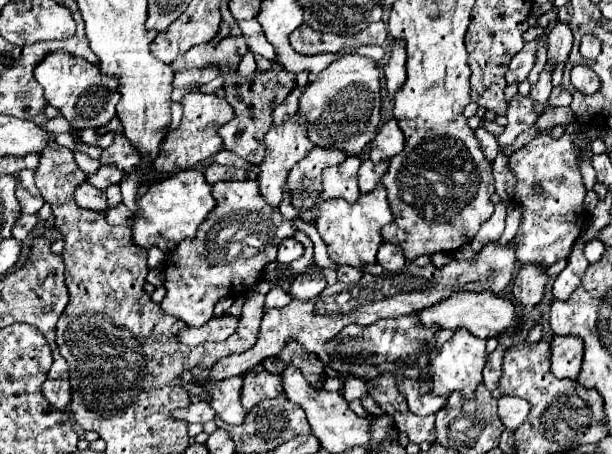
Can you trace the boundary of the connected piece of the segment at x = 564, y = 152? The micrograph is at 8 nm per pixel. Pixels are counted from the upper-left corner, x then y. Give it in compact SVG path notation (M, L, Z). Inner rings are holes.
M577 122L565 124L565 132L561 138L551 138L551 128L541 130L535 140L515 150L509 158L509 166L519 180L515 200L523 208L521 226L515 236L515 240L519 240L517 256L521 264L535 262L539 266L551 266L557 260L567 258L571 246L585 228L587 214L583 210L583 198L587 190L583 186L583 176L579 168L579 148L573 142L577 132ZM535 184L541 184L541 196L533 194Z

